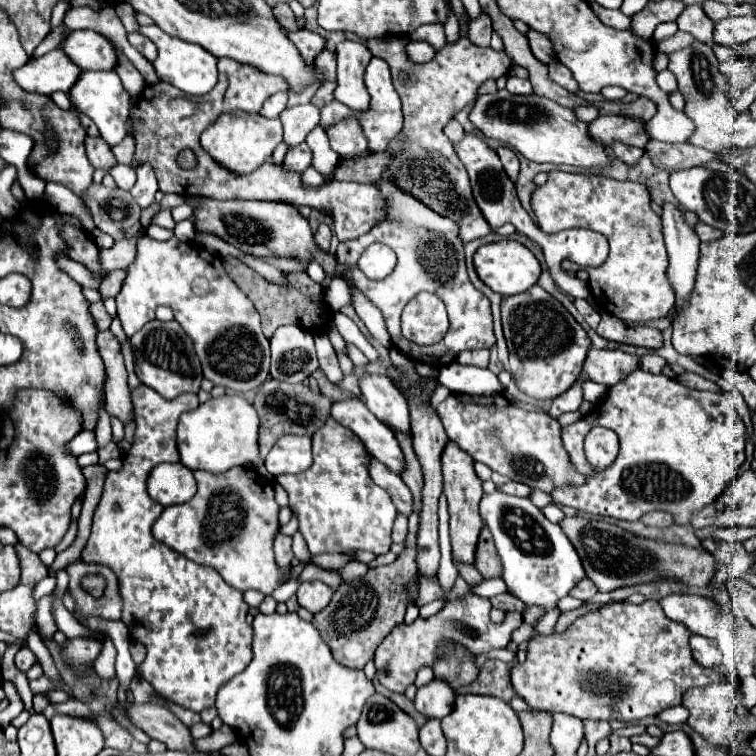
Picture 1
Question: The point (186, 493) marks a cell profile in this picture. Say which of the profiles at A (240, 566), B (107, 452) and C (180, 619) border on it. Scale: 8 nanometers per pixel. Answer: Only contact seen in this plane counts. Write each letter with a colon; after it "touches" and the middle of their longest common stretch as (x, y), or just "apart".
A: touches (192, 497)
B: apart
C: touches (148, 477)

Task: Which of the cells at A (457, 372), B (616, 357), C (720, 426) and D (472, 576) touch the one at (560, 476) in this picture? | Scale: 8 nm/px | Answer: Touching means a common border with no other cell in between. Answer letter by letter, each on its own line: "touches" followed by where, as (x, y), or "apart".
A: touches (477, 394)
B: apart
C: touches (571, 465)
D: apart

